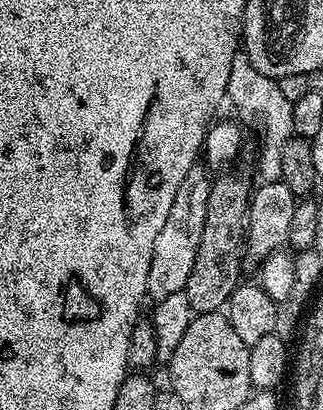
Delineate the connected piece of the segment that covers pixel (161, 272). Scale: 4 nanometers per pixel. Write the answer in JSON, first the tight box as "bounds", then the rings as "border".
{"bounds":[145,164,211,300],"border":[[[198,164],[183,176],[183,184],[179,184],[179,192],[175,192],[175,204],[171,204],[171,213],[167,215],[167,224],[163,224],[163,232],[159,232],[152,246],[151,270],[147,272],[145,285],[150,299],[160,300],[182,293],[187,276],[191,276],[191,268],[195,268],[203,224],[207,224],[207,196],[211,185],[211,178],[205,175],[204,169],[204,165]]]}

